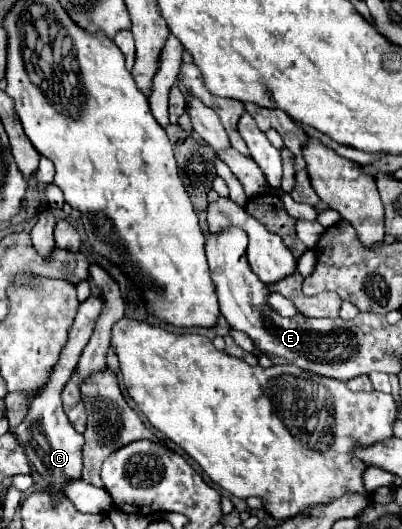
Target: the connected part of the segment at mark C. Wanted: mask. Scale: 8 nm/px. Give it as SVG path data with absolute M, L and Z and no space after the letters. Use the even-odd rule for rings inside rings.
M90 295L86 301L80 303L76 321L72 325L72 333L68 337L68 345L64 347L64 353L60 353L59 360L54 367L54 371L50 376L46 385L46 391L36 397L36 401L32 401L28 415L22 423L22 431L30 431L32 439L18 439L20 445L24 447L24 453L28 457L28 461L34 465L34 469L46 479L48 489L52 491L60 491L62 483L68 479L78 479L80 471L82 471L82 445L84 445L84 435L80 435L72 423L68 421L64 409L62 409L61 392L68 381L68 377L72 375L72 369L76 367L76 361L84 349L84 345L88 343L88 339L92 337L96 319L100 317L104 309L104 297L102 295Z

